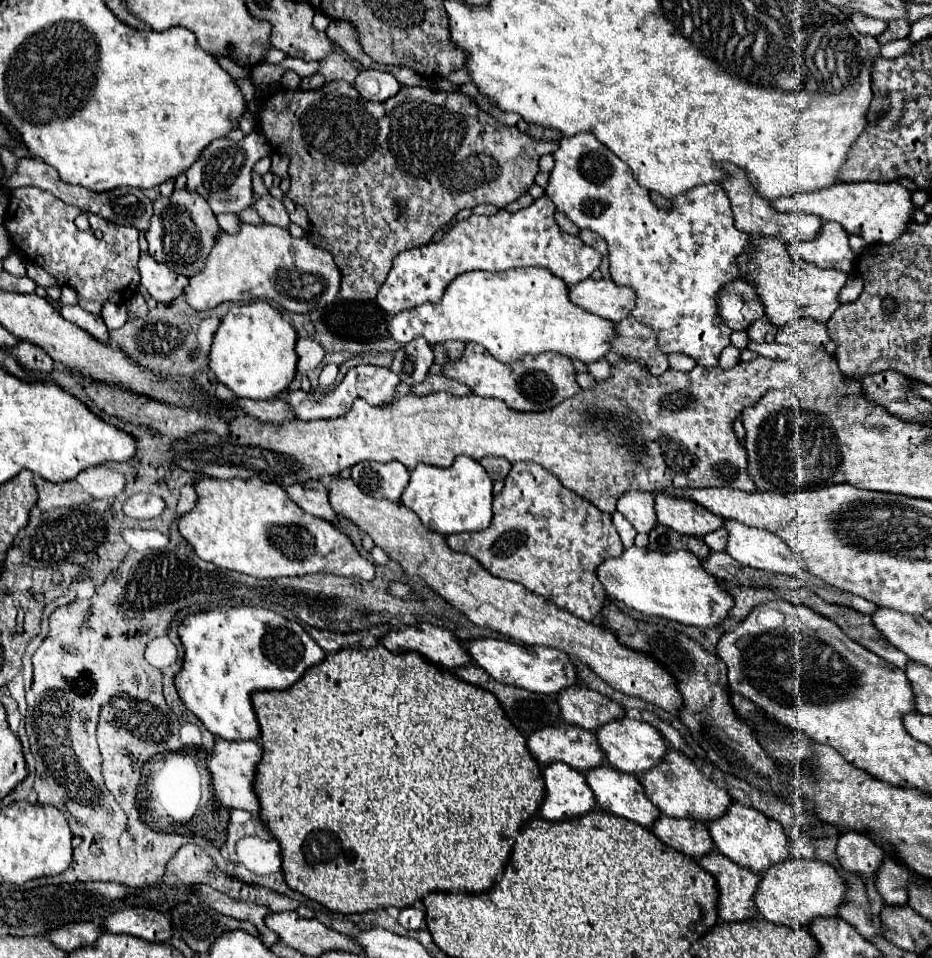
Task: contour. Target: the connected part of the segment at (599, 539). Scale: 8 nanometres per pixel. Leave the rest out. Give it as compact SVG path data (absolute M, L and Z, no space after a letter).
M531 462L513 464L509 470L505 478L505 490L493 498L493 520L489 528L473 534L451 534L447 536L447 544L457 552L465 552L477 558L481 566L485 566L485 570L489 570L493 576L519 582L527 592L543 596L545 600L555 602L559 608L569 610L577 618L589 622L603 610L607 602L605 588L597 578L599 564L625 552L609 514L601 512L571 490L565 490L553 474Z

